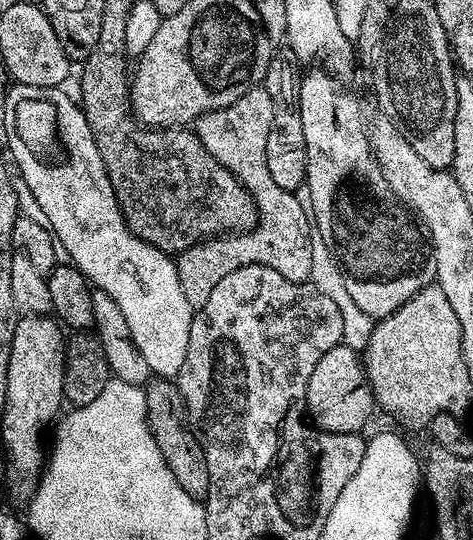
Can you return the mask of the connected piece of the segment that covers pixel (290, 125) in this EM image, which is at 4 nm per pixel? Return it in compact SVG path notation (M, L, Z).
M277 53L270 61L264 74L262 86L270 93L274 101L274 121L270 125L270 137L266 141L266 165L270 169L270 178L280 188L296 192L305 186L306 173L306 137L302 133L302 113L300 112L300 67L291 54Z

